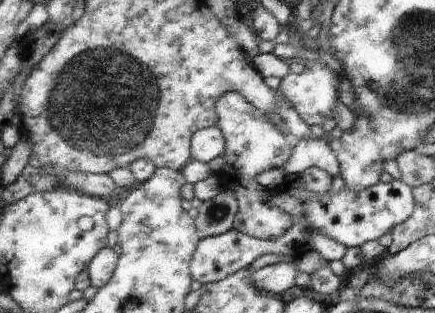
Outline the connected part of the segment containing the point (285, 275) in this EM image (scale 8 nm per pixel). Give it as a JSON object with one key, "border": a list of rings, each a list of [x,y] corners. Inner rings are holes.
{"border":[[[293,258],[287,263],[278,263],[252,270],[251,280],[260,291],[278,296],[296,284],[298,272],[296,258]]]}

